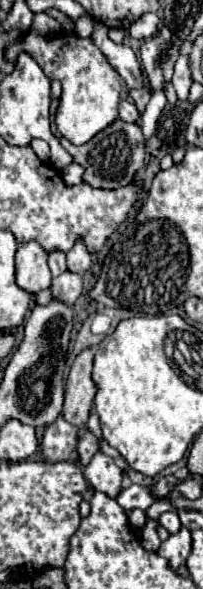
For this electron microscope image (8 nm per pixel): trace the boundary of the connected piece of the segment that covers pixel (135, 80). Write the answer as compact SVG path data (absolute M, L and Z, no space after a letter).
M98 23L92 39L104 51L104 55L108 57L108 63L122 75L122 79L126 81L126 85L130 89L140 89L144 85L144 77L142 77L142 69L140 69L138 57L134 55L134 51L130 47L112 43L108 39L108 27Z

